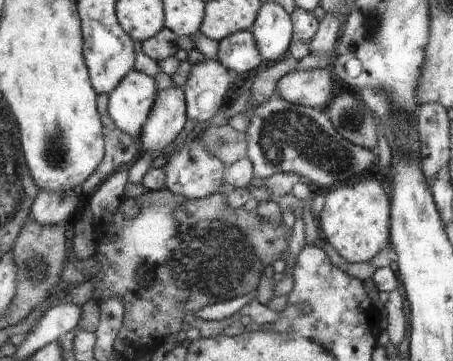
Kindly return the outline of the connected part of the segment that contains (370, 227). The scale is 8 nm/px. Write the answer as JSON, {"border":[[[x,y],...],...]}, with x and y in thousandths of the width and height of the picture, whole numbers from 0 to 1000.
{"border":[[[812,482],[784,512],[733,518],[717,537],[720,560],[700,609],[715,665],[768,726],[812,726],[843,687],[857,684],[857,543],[843,499]]]}

